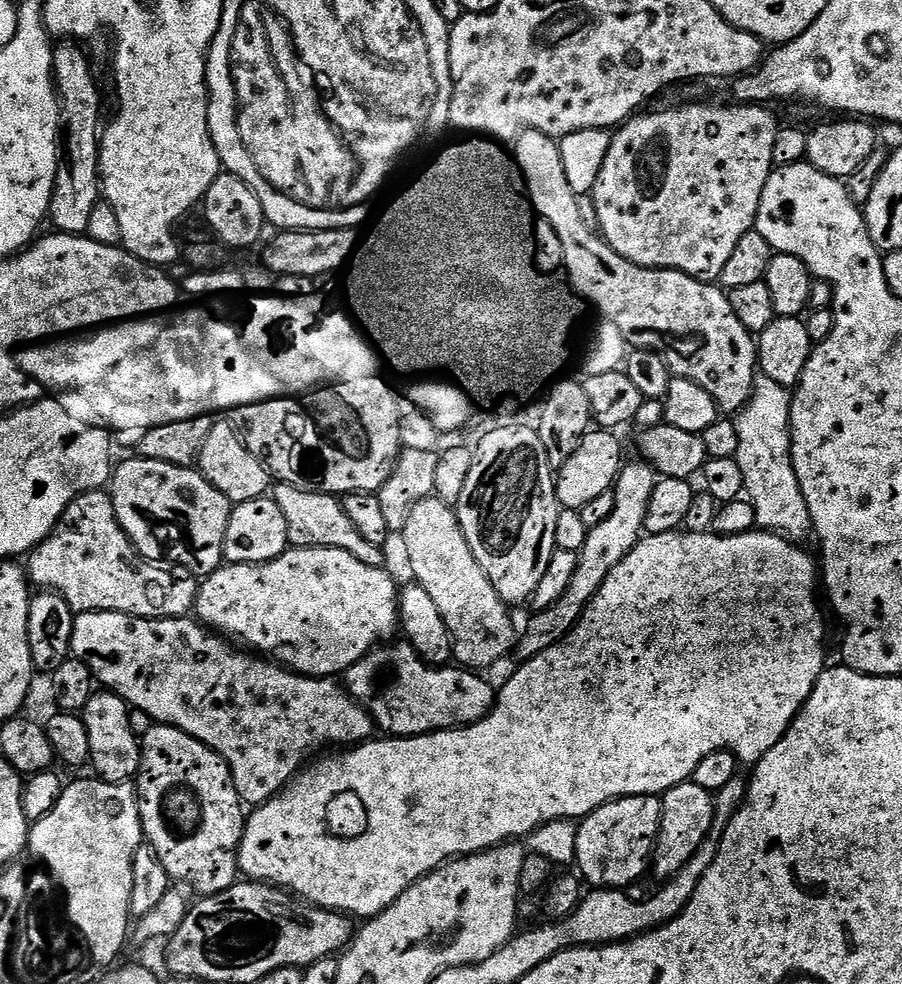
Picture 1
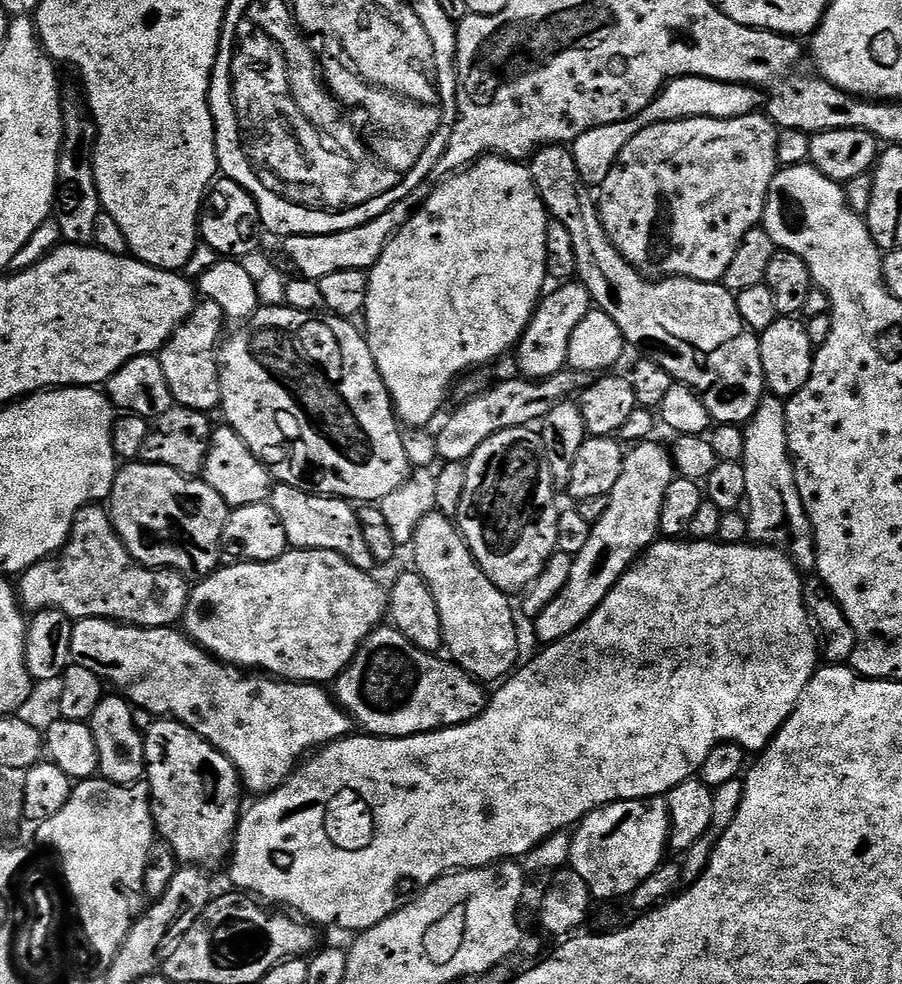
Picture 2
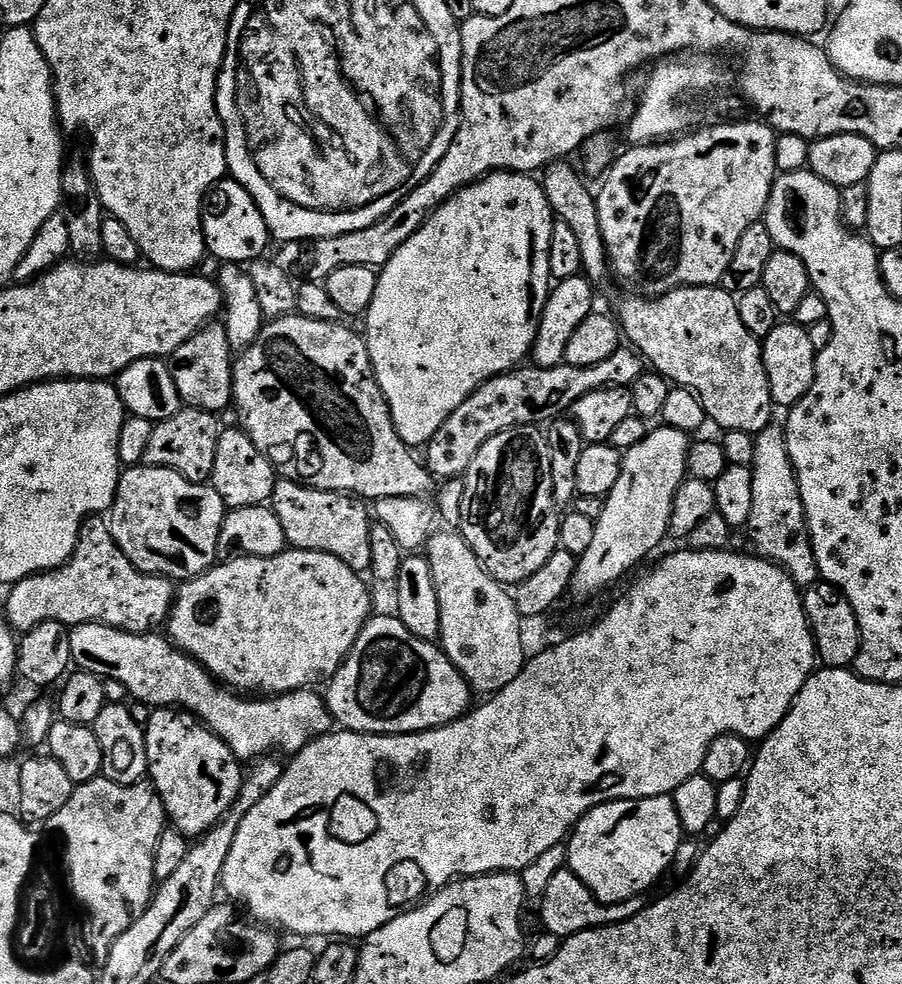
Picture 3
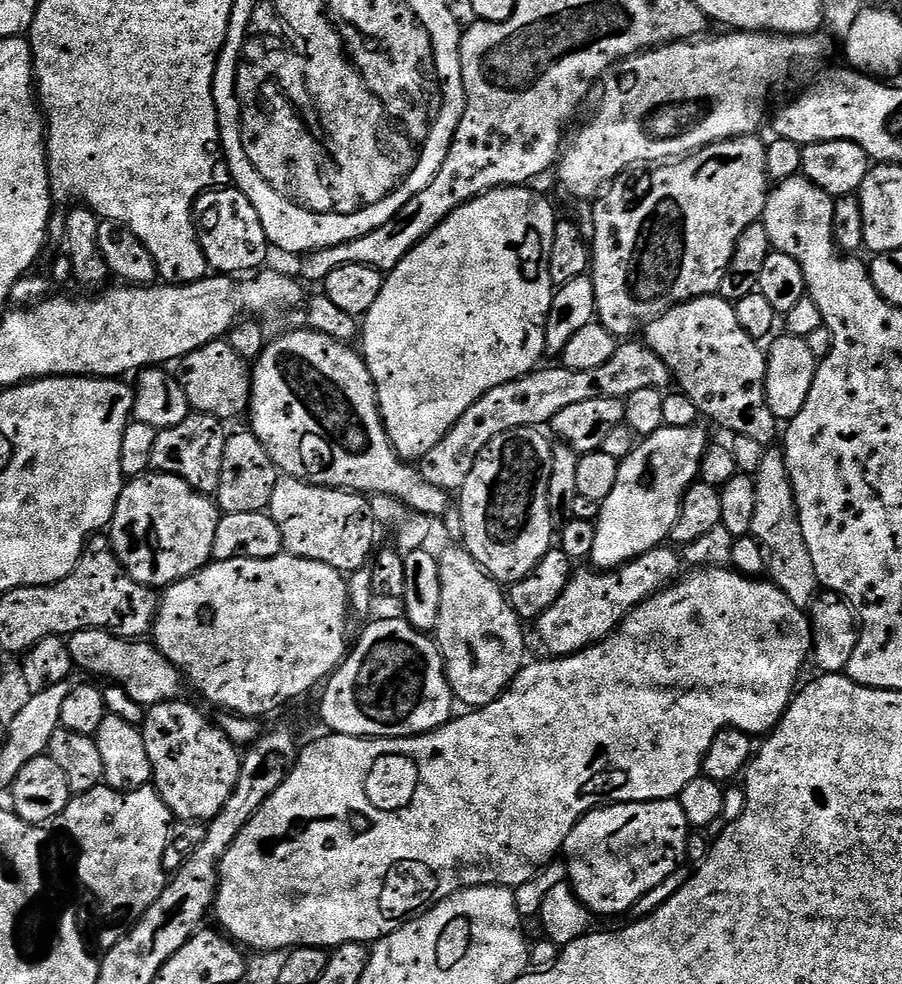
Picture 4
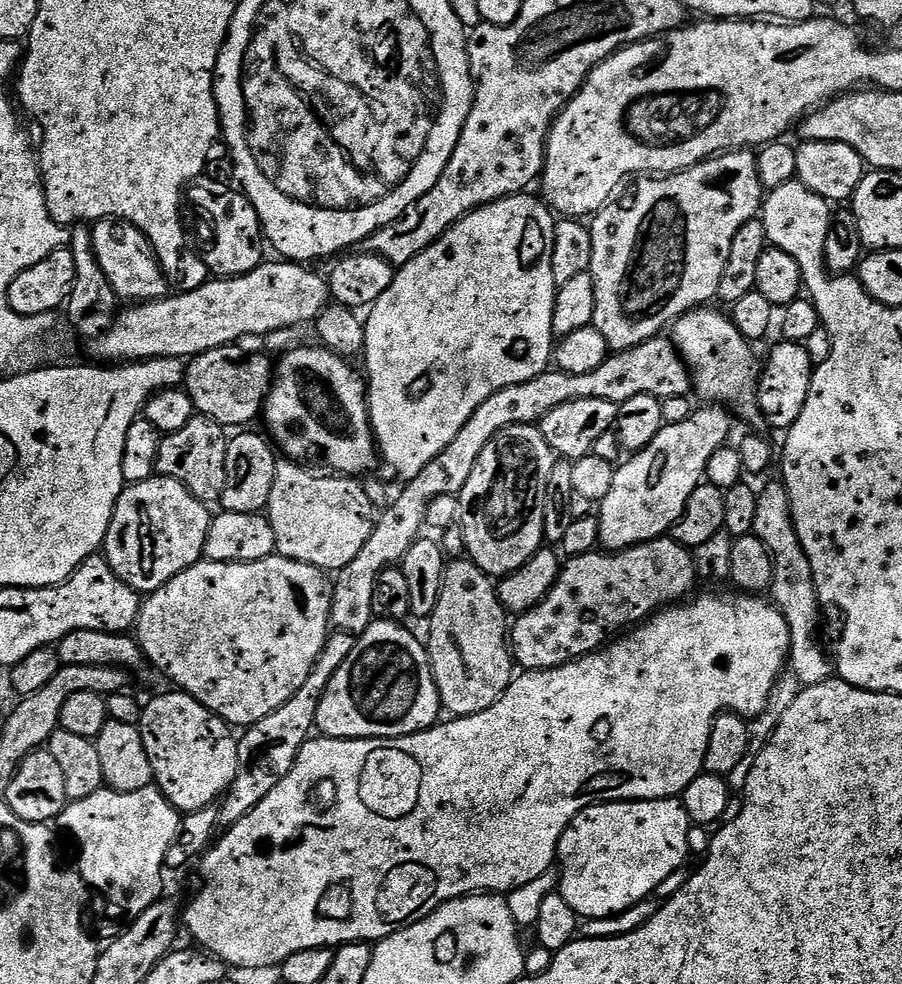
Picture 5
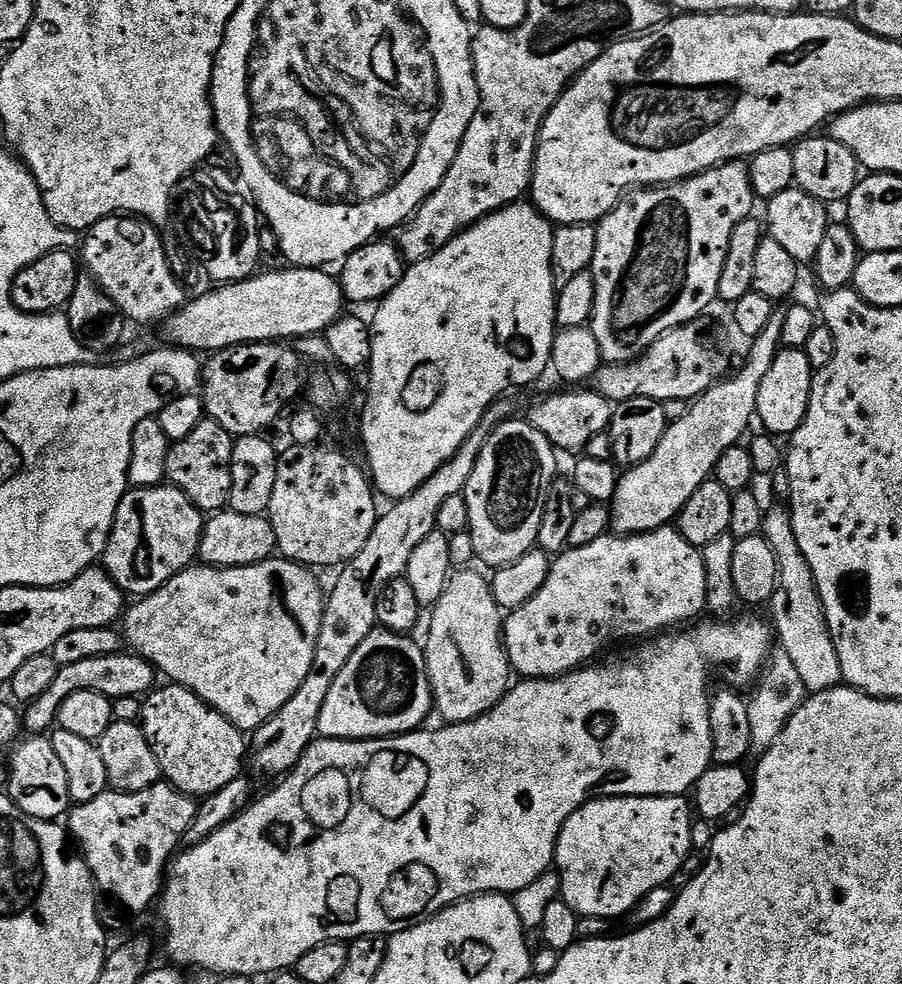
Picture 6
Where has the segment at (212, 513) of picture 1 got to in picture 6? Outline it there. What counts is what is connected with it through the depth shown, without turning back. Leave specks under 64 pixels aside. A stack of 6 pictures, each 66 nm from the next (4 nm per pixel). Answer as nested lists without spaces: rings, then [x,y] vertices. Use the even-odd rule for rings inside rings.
[[[132,488],[124,493],[116,511],[102,567],[124,593],[133,592],[136,598],[149,596],[185,568],[193,567],[205,523],[205,513],[181,488]]]

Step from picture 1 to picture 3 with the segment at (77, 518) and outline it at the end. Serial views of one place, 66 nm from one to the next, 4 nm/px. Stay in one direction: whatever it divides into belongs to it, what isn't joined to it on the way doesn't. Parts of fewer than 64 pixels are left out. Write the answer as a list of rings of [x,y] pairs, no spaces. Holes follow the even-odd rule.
[[[104,518],[84,521],[74,554],[60,568],[39,576],[27,576],[11,585],[7,592],[6,619],[20,634],[37,628],[42,622],[58,622],[65,626],[105,624],[124,632],[148,634],[167,621],[174,603],[173,581],[136,569],[112,541],[112,529]]]

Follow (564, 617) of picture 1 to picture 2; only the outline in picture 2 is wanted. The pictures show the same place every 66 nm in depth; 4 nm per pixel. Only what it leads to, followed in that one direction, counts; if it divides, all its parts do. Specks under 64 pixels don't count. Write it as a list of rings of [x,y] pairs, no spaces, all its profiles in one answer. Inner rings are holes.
[[[637,443],[631,449],[633,452],[629,451],[625,455],[622,474],[618,474],[618,482],[614,482],[614,490],[608,496],[608,505],[602,518],[598,518],[598,522],[592,525],[592,533],[585,548],[578,555],[572,557],[570,578],[566,578],[566,586],[562,586],[558,598],[554,598],[554,602],[550,602],[544,607],[542,614],[534,617],[536,636],[541,640],[541,645],[557,644],[562,638],[566,638],[574,630],[578,630],[578,626],[586,623],[590,614],[594,614],[594,610],[606,598],[608,591],[624,577],[625,572],[633,564],[637,563],[638,557],[657,543],[662,502],[666,490],[674,479],[674,460],[669,449],[667,452],[662,445],[652,443]]]

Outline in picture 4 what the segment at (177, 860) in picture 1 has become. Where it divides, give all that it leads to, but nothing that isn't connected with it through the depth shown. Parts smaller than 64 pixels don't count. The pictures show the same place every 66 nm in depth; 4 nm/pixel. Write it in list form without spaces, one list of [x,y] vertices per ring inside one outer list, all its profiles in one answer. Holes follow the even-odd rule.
[[[184,698],[151,705],[144,713],[142,731],[152,763],[151,783],[177,821],[213,820],[234,794],[242,756],[223,728],[212,724]]]

